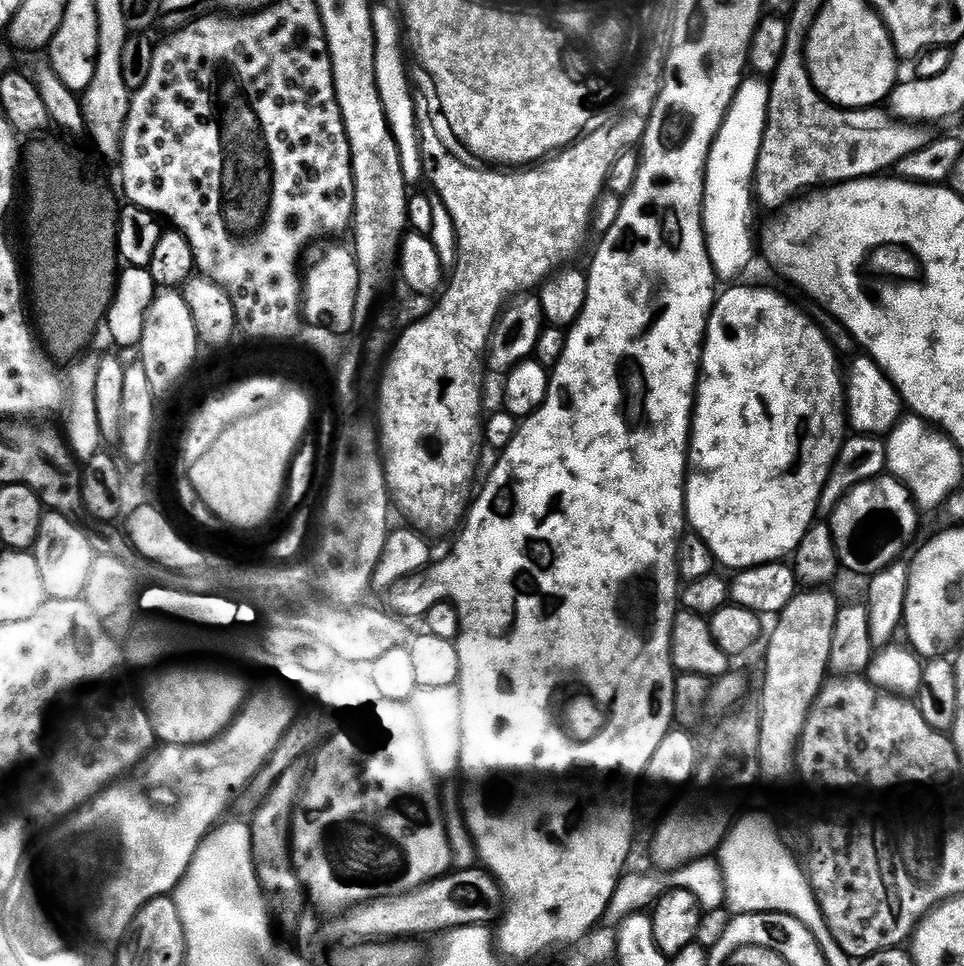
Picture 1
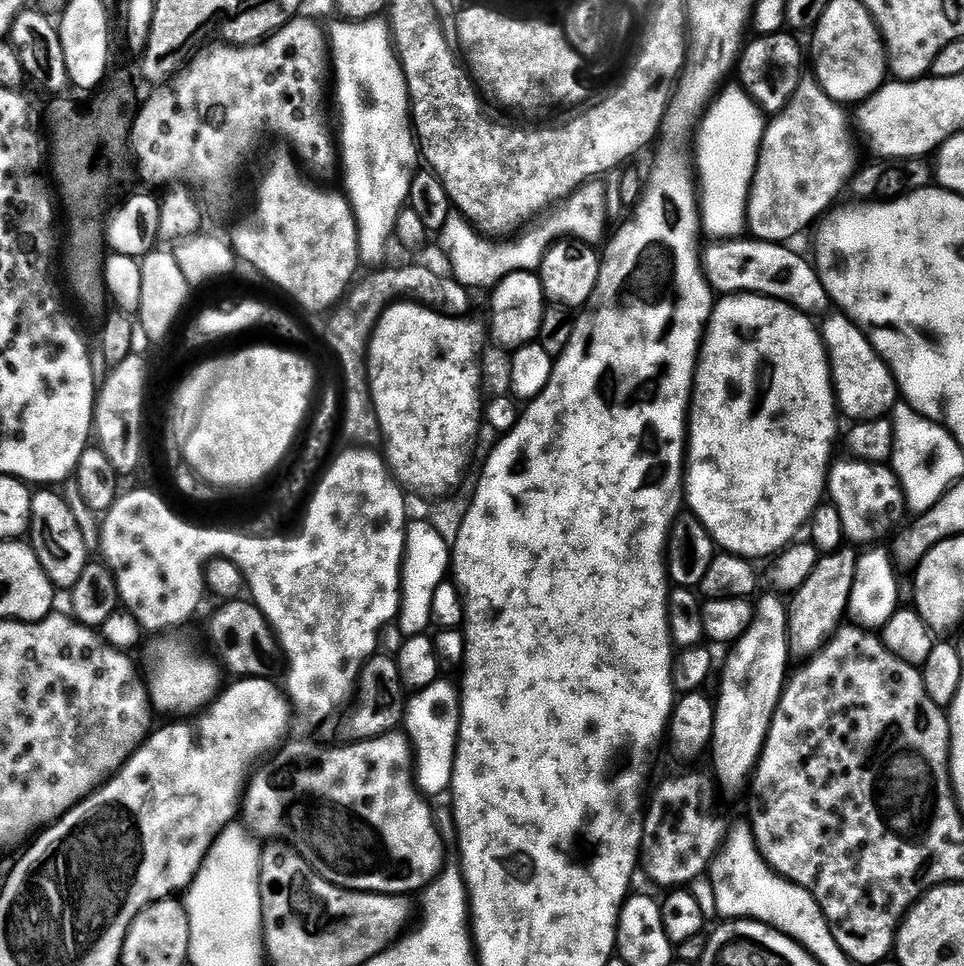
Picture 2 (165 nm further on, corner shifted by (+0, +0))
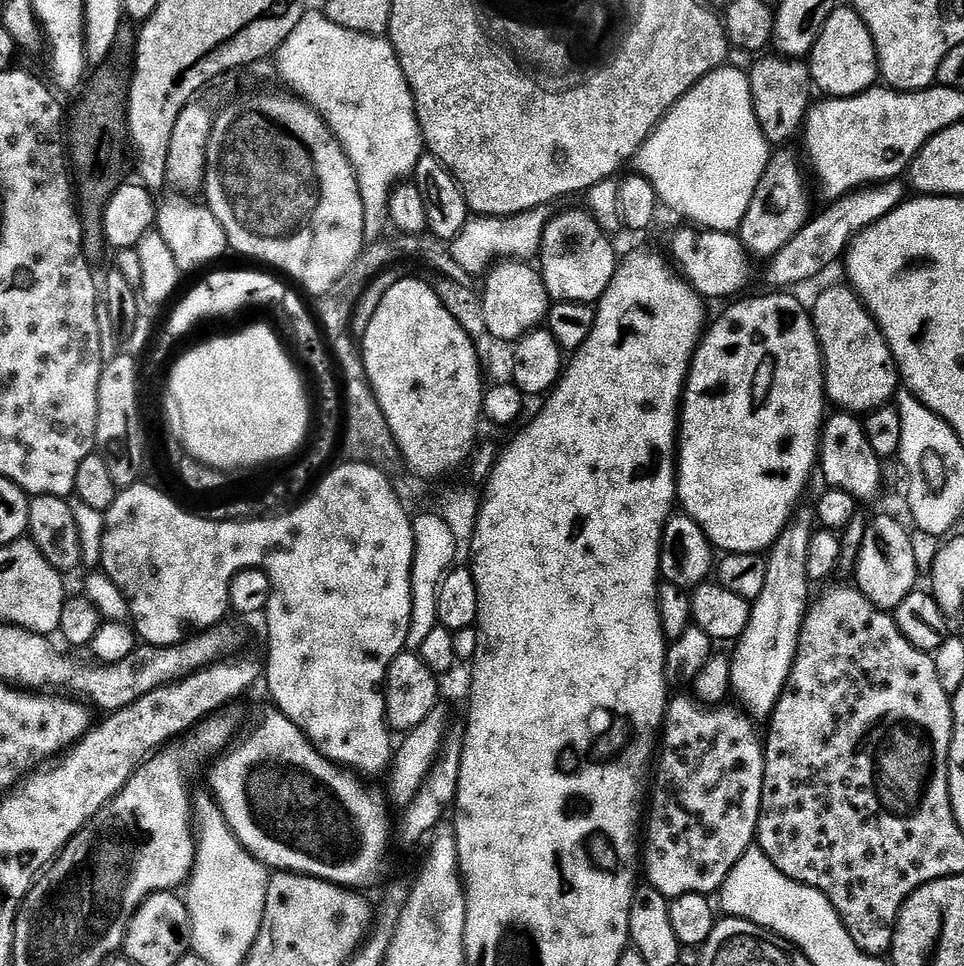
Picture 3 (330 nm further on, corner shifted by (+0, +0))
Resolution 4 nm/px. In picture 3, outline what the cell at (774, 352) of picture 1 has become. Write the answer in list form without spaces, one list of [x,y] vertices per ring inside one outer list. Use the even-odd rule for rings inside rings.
[[[768,294],[772,296],[758,296],[754,300],[737,299],[730,308],[726,309],[720,317],[712,324],[712,329],[708,333],[703,333],[702,339],[699,341],[696,349],[696,355],[692,357],[692,363],[688,370],[688,379],[684,385],[684,394],[682,397],[682,407],[678,417],[678,500],[682,505],[683,511],[702,526],[702,530],[707,534],[709,542],[713,544],[721,553],[737,553],[737,552],[752,552],[763,553],[765,550],[771,549],[773,542],[778,539],[780,532],[787,526],[788,521],[794,515],[796,503],[800,500],[800,495],[804,492],[804,487],[808,484],[808,479],[812,476],[812,468],[817,467],[818,453],[820,451],[820,442],[822,439],[822,429],[826,419],[826,411],[824,412],[824,404],[826,405],[826,393],[824,391],[824,358],[820,355],[820,343],[816,337],[816,327],[812,325],[812,314],[807,307],[803,308],[798,301],[792,297],[792,294]]]

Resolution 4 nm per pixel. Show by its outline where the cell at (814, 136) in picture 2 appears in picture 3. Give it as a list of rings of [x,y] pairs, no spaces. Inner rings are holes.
[[[773,159],[764,172],[762,182],[750,202],[750,210],[746,210],[746,218],[740,223],[738,235],[740,243],[743,244],[746,253],[753,256],[764,256],[771,258],[786,246],[797,234],[803,230],[804,225],[808,223],[810,213],[808,213],[808,200],[804,197],[804,182],[800,178],[800,172],[792,164],[783,164],[782,161]]]

